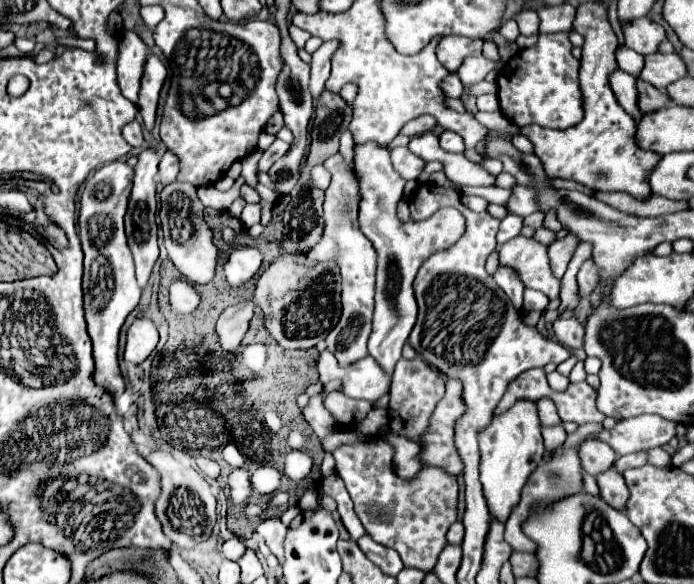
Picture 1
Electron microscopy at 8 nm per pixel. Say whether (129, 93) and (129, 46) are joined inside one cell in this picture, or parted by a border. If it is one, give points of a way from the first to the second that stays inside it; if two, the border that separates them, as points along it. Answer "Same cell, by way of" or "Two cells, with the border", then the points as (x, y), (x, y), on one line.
Same cell, by way of (130, 70)

